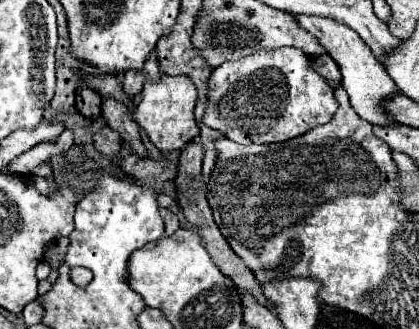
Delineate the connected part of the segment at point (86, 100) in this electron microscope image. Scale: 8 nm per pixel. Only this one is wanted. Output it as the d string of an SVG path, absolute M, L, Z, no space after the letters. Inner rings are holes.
M81 84L81 88L77 90L77 100L75 100L77 110L87 116L99 116L99 106L101 106L101 96L97 96L97 92L93 92L91 88L85 88L85 84Z

